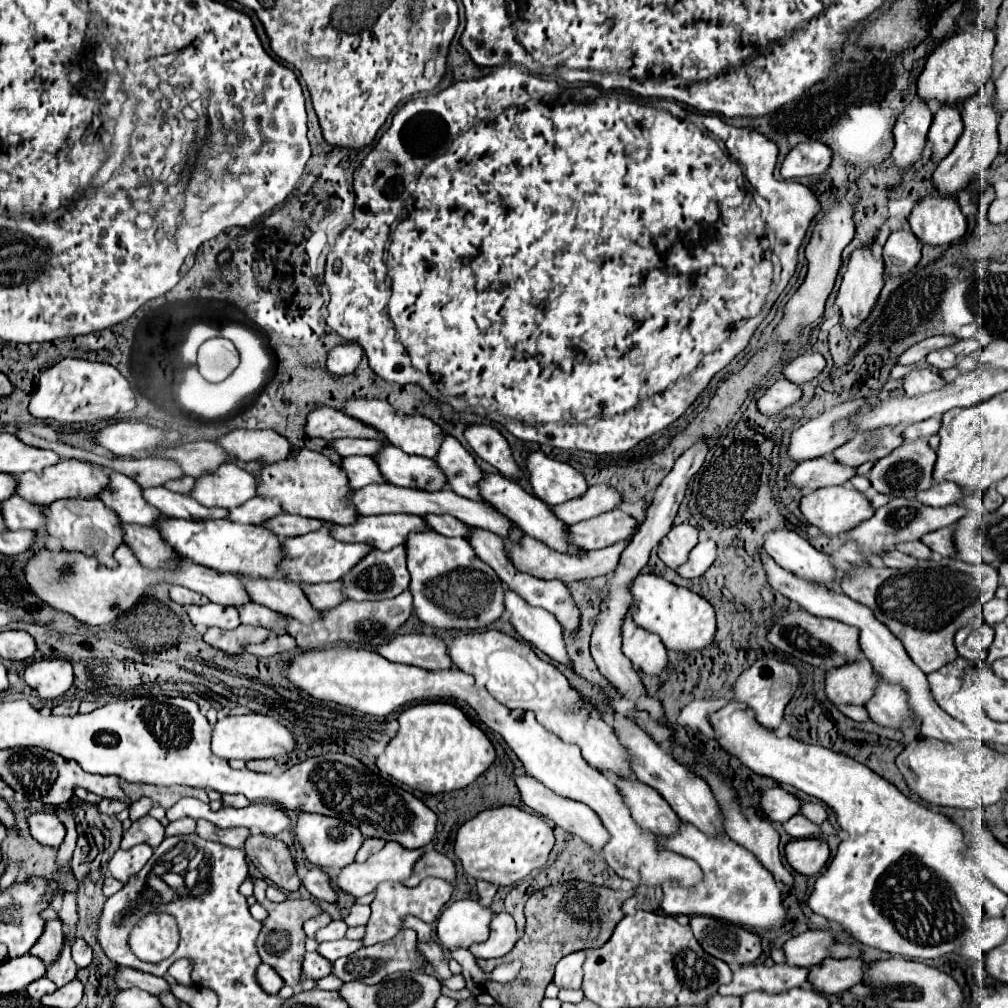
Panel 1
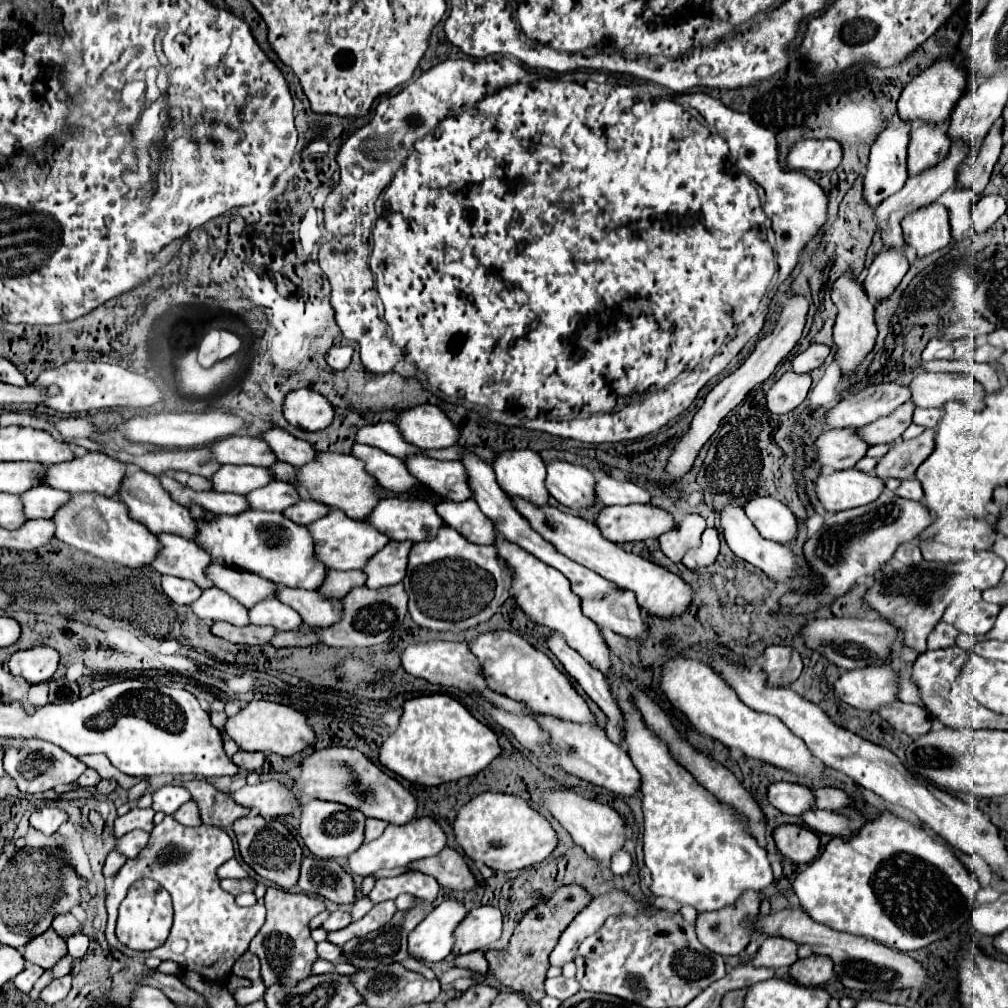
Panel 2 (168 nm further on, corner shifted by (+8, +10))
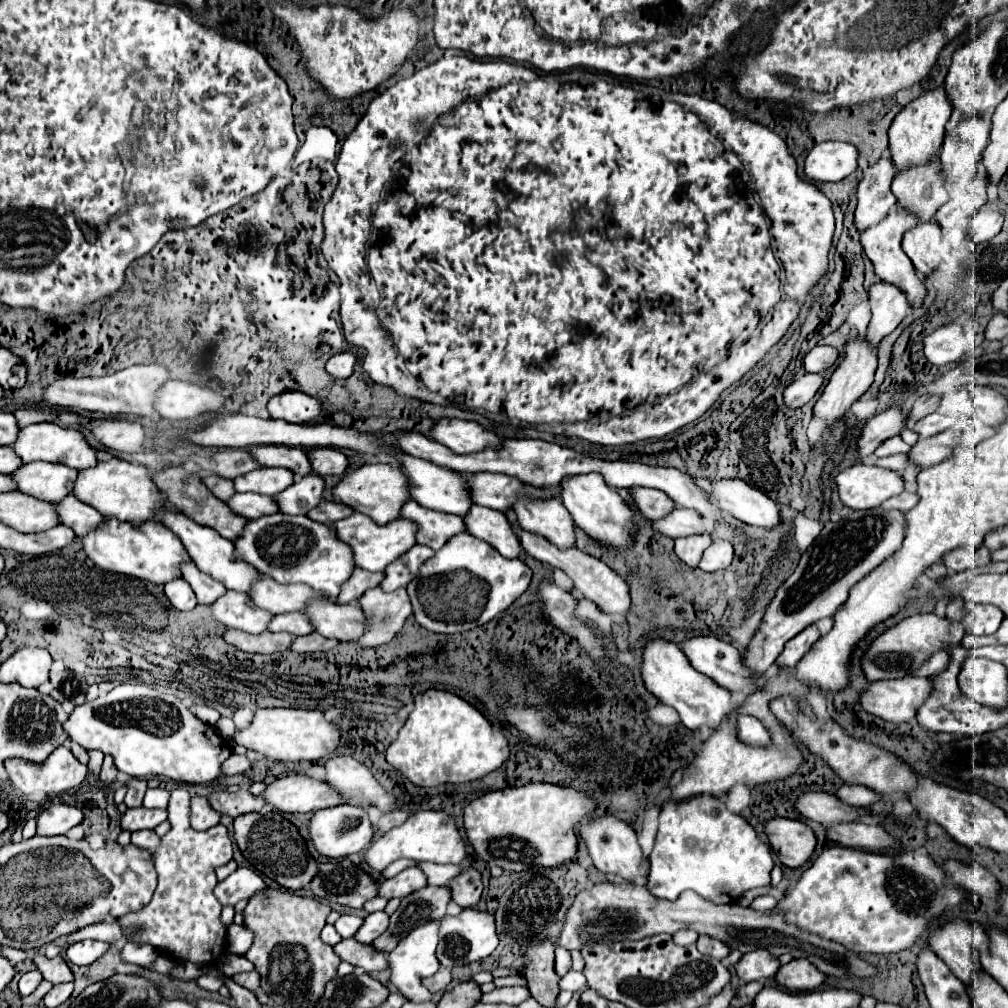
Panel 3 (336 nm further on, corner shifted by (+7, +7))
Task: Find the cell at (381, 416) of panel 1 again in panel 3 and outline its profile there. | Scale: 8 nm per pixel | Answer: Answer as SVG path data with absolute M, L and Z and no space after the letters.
M439 418L429 430L429 438L445 444L451 448L451 452L469 454L479 452L481 448L499 448L501 438L497 438L493 432L487 432L477 422L465 422L459 418Z

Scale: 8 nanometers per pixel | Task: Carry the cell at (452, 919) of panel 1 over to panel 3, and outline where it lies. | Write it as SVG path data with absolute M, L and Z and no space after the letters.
M431 920L429 924L423 924L409 932L407 938L403 938L397 948L389 954L389 970L391 970L391 982L413 1002L433 1002L433 994L419 984L421 978L433 976L439 970L439 960L435 956L437 944L439 944L439 920Z

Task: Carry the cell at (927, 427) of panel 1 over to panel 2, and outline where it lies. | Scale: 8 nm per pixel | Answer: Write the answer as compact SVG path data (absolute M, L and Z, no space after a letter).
M918 407L914 413L914 423L922 427L936 427L942 417L944 417L942 409L920 409Z

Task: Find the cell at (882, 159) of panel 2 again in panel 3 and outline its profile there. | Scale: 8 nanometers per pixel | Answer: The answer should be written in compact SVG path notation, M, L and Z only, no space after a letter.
M889 150L865 170L863 180L857 186L857 210L855 210L855 224L863 232L869 226L883 220L885 214L895 206L897 198L891 192L891 180L895 178L897 168L891 160Z

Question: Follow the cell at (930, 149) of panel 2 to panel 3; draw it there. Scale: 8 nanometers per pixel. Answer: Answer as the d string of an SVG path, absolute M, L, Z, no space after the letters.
M933 158L929 164L909 166L907 170L901 170L895 176L891 190L897 196L897 204L915 212L919 222L931 220L937 208L947 202L941 162Z

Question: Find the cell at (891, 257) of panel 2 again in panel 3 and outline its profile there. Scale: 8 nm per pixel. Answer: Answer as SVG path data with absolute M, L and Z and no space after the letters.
M877 280L869 288L869 306L873 312L873 318L867 328L867 340L869 344L877 346L883 336L893 332L899 322L909 312L909 302L905 298L905 292L897 288L895 284L885 284L883 280Z

